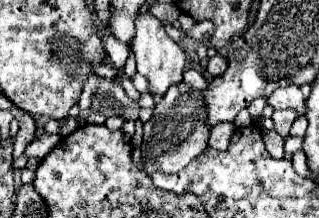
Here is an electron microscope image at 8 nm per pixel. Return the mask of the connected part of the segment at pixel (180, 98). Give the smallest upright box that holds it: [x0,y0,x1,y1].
[141,82,209,174]

